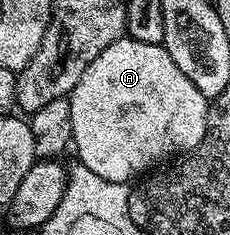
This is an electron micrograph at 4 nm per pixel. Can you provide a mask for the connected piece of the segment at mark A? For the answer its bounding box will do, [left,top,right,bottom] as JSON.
[68,37,209,183]

